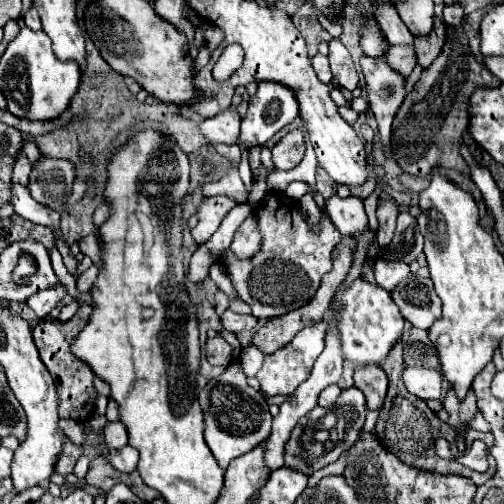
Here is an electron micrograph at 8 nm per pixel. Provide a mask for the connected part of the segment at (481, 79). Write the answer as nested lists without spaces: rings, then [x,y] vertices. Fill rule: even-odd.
[[[458,5],[444,7],[446,29],[446,45],[428,69],[422,71],[414,91],[406,95],[400,105],[394,125],[392,125],[392,153],[396,163],[404,173],[414,177],[426,177],[428,171],[440,163],[444,169],[460,169],[468,173],[468,165],[460,159],[456,151],[456,141],[462,139],[462,133],[468,123],[470,97],[478,87],[488,87],[488,79],[482,73],[488,73],[484,65],[480,65],[468,49],[468,37],[462,31],[464,9]]]

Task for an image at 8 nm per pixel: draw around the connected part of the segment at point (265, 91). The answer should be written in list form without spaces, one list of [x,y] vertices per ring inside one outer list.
[[[260,81],[258,91],[248,101],[248,113],[242,119],[244,147],[264,145],[284,125],[298,117],[298,99],[292,89],[272,81]]]

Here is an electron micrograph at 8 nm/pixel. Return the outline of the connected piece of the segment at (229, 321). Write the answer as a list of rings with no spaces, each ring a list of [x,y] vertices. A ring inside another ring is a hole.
[[[226,309],[222,315],[220,315],[220,321],[222,321],[222,327],[226,331],[232,331],[232,333],[238,333],[238,331],[244,331],[244,329],[254,329],[258,319],[252,317],[252,315],[240,315],[240,313],[234,313],[232,309]]]

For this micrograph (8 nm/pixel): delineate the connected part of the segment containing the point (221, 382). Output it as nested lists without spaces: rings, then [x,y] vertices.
[[[230,363],[218,379],[210,379],[198,393],[200,407],[204,411],[204,439],[216,457],[218,465],[226,469],[232,459],[248,453],[270,435],[272,415],[266,399],[246,383],[246,375],[238,363]]]

